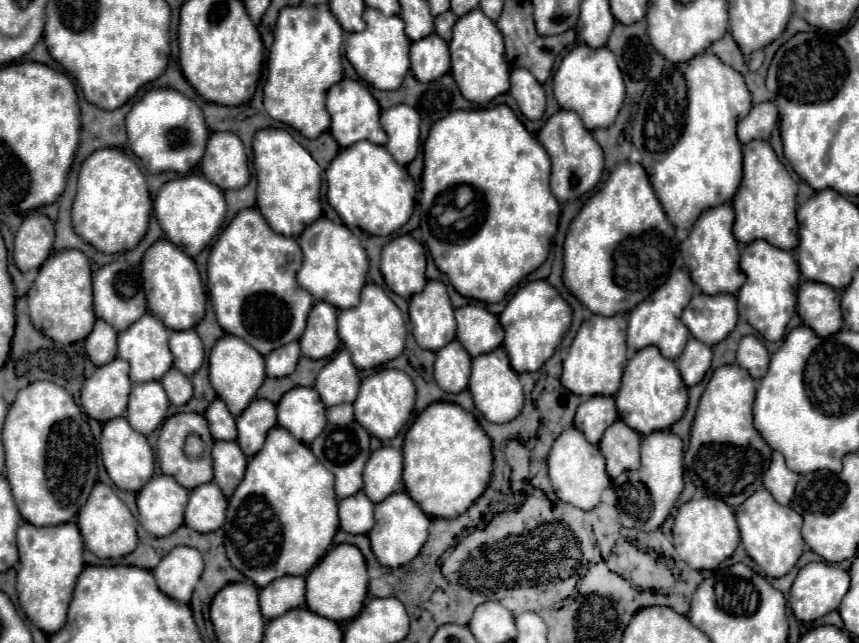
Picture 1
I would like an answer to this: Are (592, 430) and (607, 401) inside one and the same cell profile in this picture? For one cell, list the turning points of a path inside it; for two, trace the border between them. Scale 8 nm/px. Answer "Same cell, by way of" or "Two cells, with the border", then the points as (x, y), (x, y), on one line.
Same cell, by way of (587, 428)

